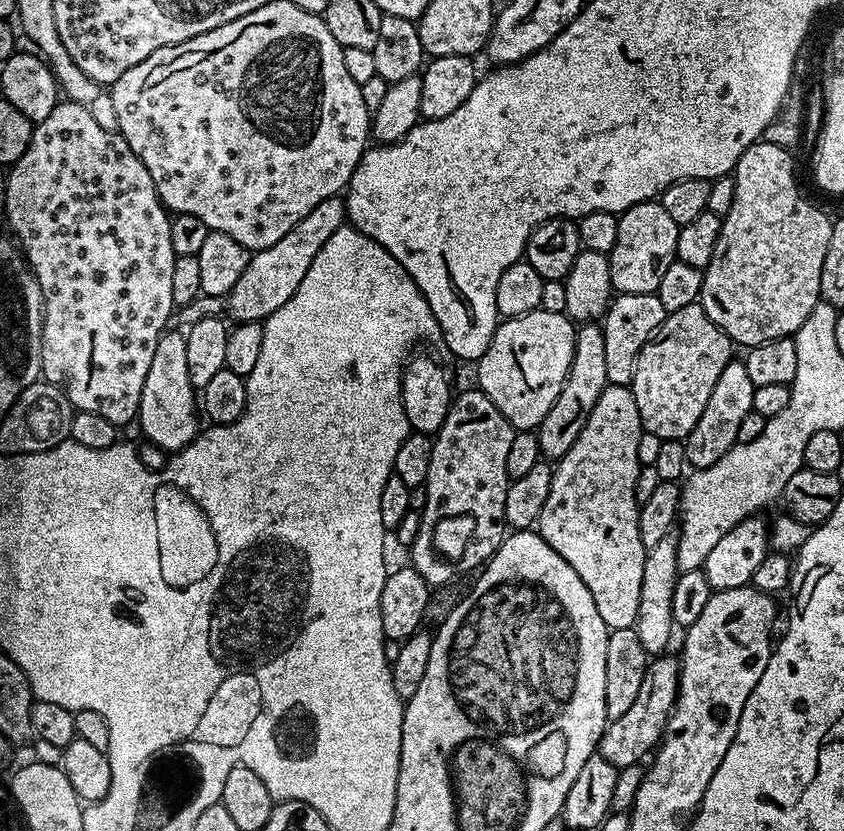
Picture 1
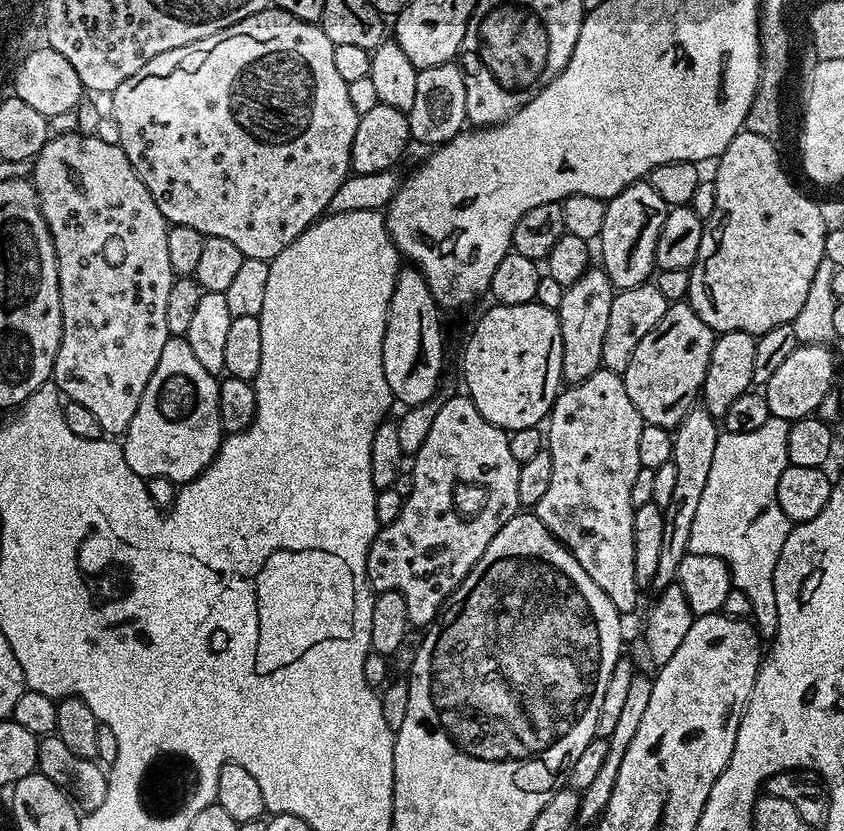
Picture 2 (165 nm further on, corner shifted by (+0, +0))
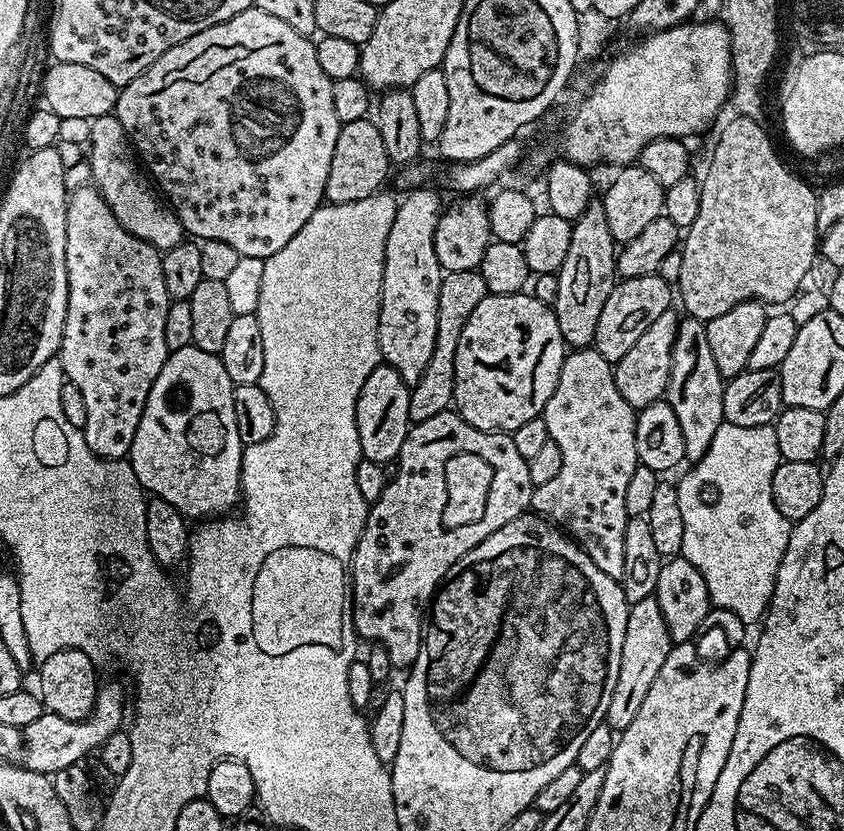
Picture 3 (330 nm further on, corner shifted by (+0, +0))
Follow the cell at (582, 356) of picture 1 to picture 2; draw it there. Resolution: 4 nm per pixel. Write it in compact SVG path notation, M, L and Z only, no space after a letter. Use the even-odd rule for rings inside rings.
M592 266L568 288L564 289L562 306L558 310L560 318L560 333L562 334L562 380L565 385L571 386L590 378L590 374L602 367L602 342L606 342L606 326L610 323L610 306L614 289L610 278L604 273L603 267Z

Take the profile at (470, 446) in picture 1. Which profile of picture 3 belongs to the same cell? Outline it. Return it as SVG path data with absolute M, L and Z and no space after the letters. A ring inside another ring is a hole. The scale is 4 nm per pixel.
M455 410L413 423L395 460L398 475L370 505L356 549L352 551L350 595L357 637L361 641L373 640L373 645L384 648L393 668L408 670L418 658L426 631L426 613L450 566L490 538L490 534L502 530L506 522L525 515L532 502L533 487L528 461L518 454L509 433L478 430ZM462 450L464 456L474 458L482 452L496 466L496 488L486 520L480 526L452 530L452 526L444 528L450 500L446 482L442 480L442 506L436 506L436 488L432 492L430 486L436 486L436 472L442 472L454 460L452 456L460 458Z

